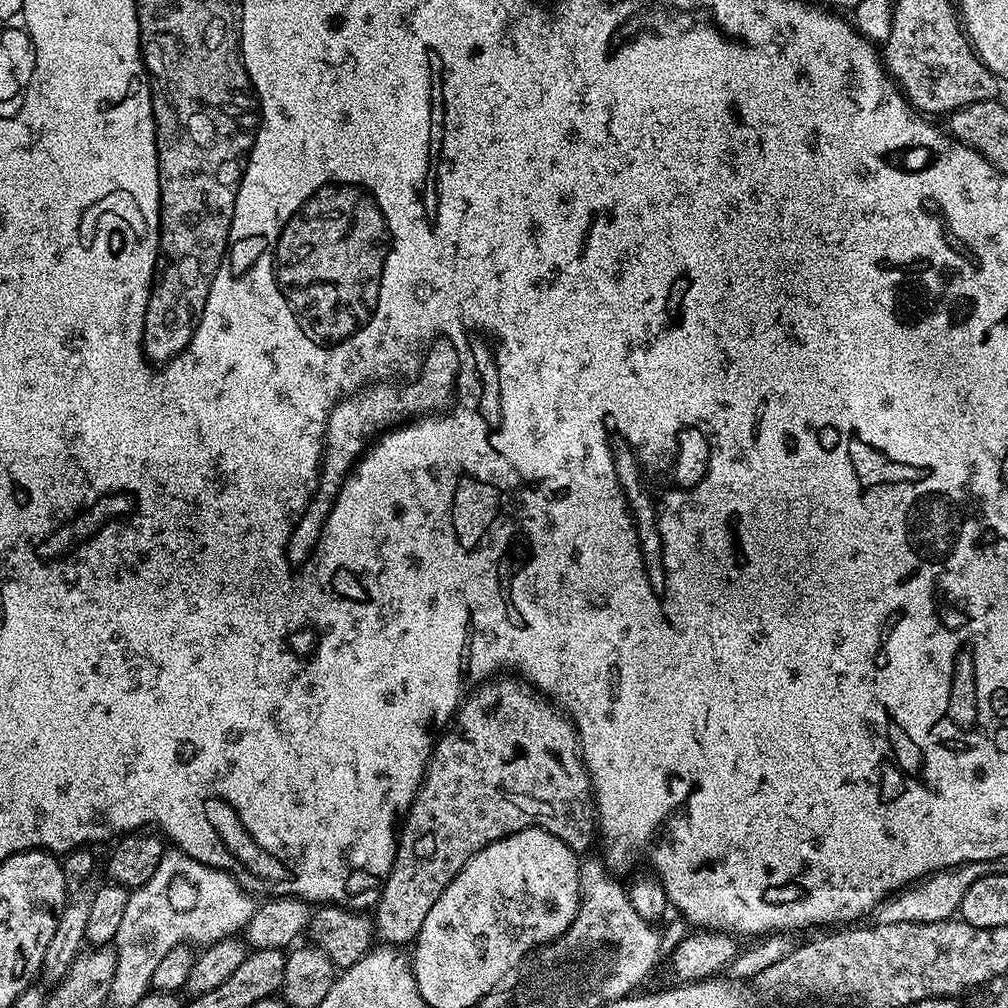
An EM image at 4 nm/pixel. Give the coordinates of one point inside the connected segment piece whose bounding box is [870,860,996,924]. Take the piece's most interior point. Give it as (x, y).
(938, 897)

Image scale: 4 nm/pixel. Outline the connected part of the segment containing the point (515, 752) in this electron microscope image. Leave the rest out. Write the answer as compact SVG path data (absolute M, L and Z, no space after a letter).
M492 678L487 682L479 685L475 689L476 692L472 697L465 699L463 703L461 703L454 719L451 721L450 727L443 733L444 737L437 739L435 741L434 747L432 749L432 756L428 759L428 771L424 773L424 782L421 784L420 789L416 791L415 798L412 799L412 804L408 807L406 815L402 820L402 827L398 832L398 843L396 845L396 857L394 858L394 862L392 863L392 869L390 870L390 874L386 878L386 882L384 883L384 889L380 892L380 900L374 906L374 936L377 941L383 942L388 946L404 946L404 943L415 941L416 937L419 934L419 931L422 929L422 922L426 919L426 914L429 913L430 908L434 905L434 902L438 901L439 895L442 894L444 890L446 890L447 886L449 886L452 879L466 866L467 862L470 860L471 856L476 852L482 850L490 843L494 843L495 840L502 839L504 836L514 835L518 831L524 831L527 828L544 828L550 834L555 836L555 838L560 838L562 842L566 844L570 848L570 850L576 852L577 854L584 854L584 851L587 850L588 847L592 844L592 839L597 839L598 836L598 821L596 819L596 801L592 798L592 779L588 777L588 768L584 765L584 759L580 756L580 739L576 736L576 725L572 723L571 720L568 719L567 715L553 701L549 700L547 696L544 695L543 692L537 692L535 688L532 687L531 684L525 682L520 678L512 678L516 680L500 680L501 678Z

